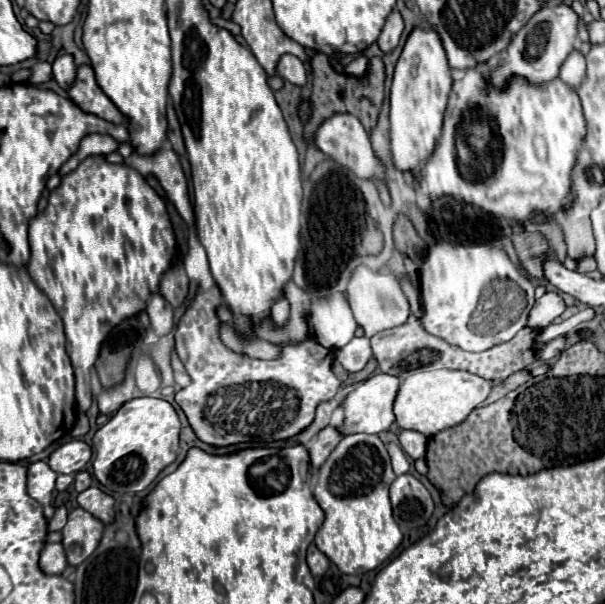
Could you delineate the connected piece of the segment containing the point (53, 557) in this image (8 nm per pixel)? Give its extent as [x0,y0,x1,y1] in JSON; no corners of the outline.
[40,543,68,575]

